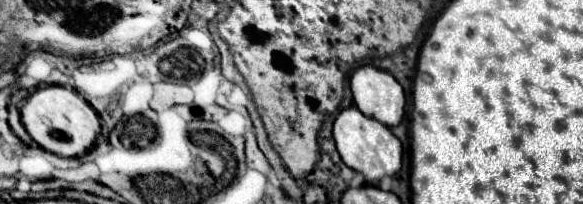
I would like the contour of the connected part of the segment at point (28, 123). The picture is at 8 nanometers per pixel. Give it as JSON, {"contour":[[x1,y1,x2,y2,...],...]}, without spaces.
{"contour":[[42,86,32,92,22,110,22,124,28,134,48,152,64,158,84,156,96,142,100,134,100,118,96,110,68,86]]}

